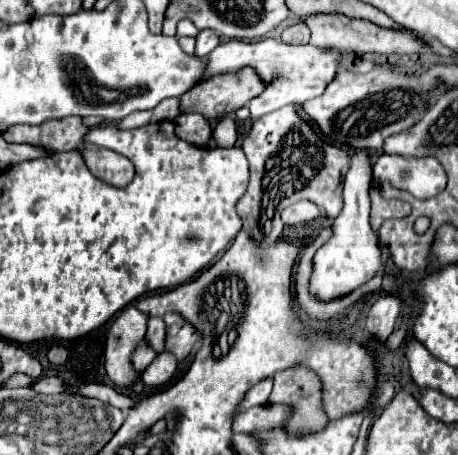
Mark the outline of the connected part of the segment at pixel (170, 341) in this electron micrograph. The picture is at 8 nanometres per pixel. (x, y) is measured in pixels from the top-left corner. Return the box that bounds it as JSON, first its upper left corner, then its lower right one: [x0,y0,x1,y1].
[166,313,202,359]

